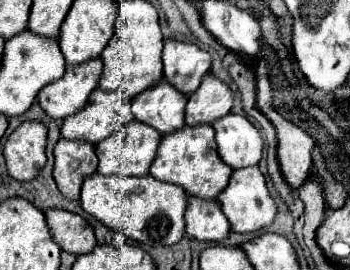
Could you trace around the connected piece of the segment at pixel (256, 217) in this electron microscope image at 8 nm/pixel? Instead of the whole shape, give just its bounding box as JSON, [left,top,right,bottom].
[218,166,276,234]

